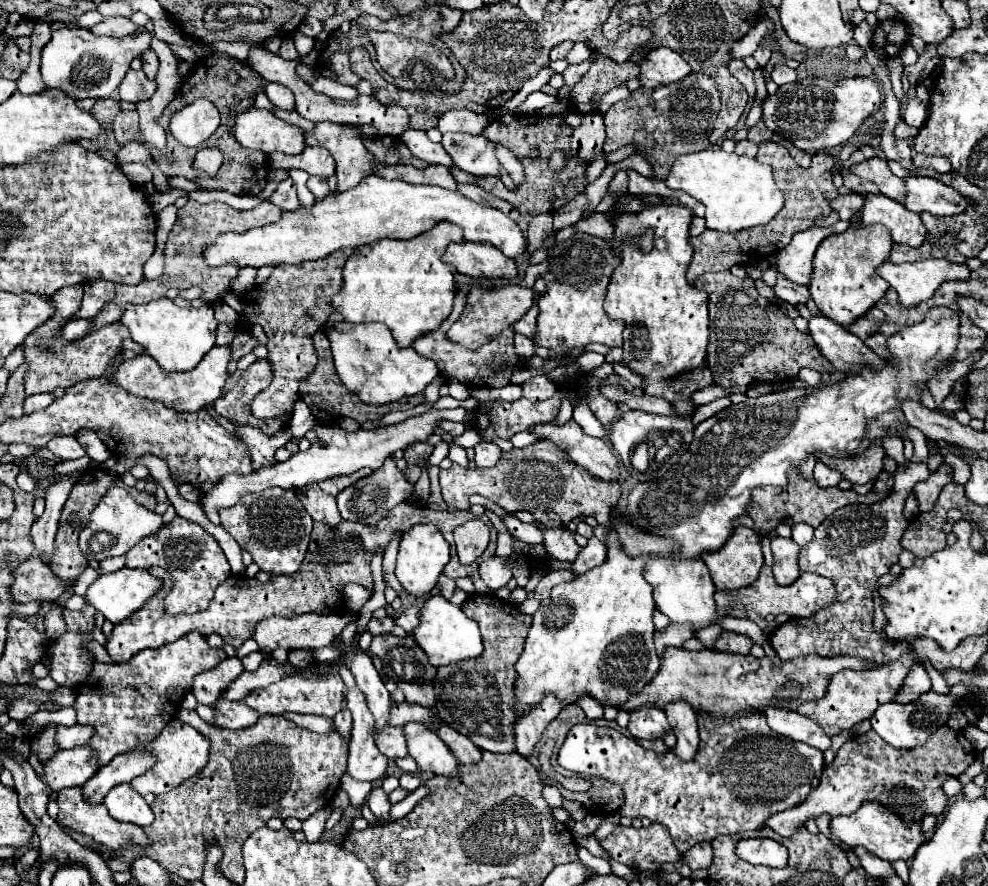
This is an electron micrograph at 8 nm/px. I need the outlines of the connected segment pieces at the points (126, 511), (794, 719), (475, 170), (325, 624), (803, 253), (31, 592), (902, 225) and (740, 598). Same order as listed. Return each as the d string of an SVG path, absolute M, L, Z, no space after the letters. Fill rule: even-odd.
M113 487L109 489L109 493L103 497L103 501L97 505L97 509L91 513L87 525L81 529L79 533L79 549L81 553L87 557L87 559L97 559L97 561L103 561L103 559L109 559L109 557L119 557L119 555L125 555L139 539L147 537L147 535L153 535L157 533L159 529L163 527L163 521L161 521L161 515L137 505L129 493L125 489L119 489L119 487ZM99 531L109 531L115 539L115 545L109 549L109 551L101 551L101 553L91 553L89 551L89 541L95 533Z
M767 707L767 709L763 709L763 715L767 719L767 725L771 725L771 729L775 729L781 735L791 737L793 741L803 741L821 751L825 751L831 745L831 739L823 733L823 729L815 721L811 721L809 717L803 717L791 709Z
M445 133L443 147L453 159L453 165L477 177L499 175L499 161L495 157L493 141L483 135L469 133Z
M307 613L307 615L297 615L293 619L287 617L269 617L265 621L261 621L255 627L253 639L259 643L261 651L263 649L277 649L277 647L285 647L285 649L303 649L303 647L327 647L351 621L357 621L359 613L345 613L345 615L315 615L315 613Z
M837 221L833 227L813 227L795 233L791 243L777 253L777 261L773 267L789 281L795 281L799 285L809 285L813 273L811 261L819 243L833 233L843 233L847 227L849 227L847 221Z
M29 559L21 563L15 571L15 583L13 583L13 597L15 601L55 601L69 589L69 583L59 581L55 573L41 563L41 559Z
M883 195L865 197L865 205L861 209L861 223L883 223L891 231L895 243L903 243L909 247L921 247L927 235L927 229L917 213L911 213L901 203Z
M763 565L755 583L751 583L743 589L737 589L737 591L717 591L715 593L715 603L717 603L721 617L727 617L727 615L747 617L747 619L755 621L757 625L761 625L761 621L767 615L779 615L779 613L785 613L789 617L791 615L793 617L811 617L813 613L817 613L825 605L831 605L833 601L835 601L835 587L829 579L821 579L819 575L813 575L813 573L803 573L795 583L781 587L773 581L771 567L767 567L767 565Z

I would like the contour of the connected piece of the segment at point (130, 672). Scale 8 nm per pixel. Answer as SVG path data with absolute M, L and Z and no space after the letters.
M187 633L179 641L163 645L159 649L143 649L135 657L131 657L131 661L125 661L125 663L95 661L95 665L91 667L91 673L87 675L87 681L83 681L83 685L75 687L77 699L73 703L73 709L77 711L79 725L91 725L95 729L95 733L89 741L89 747L97 751L99 765L107 765L107 763L111 763L113 757L133 751L137 747L145 747L149 741L153 741L179 711L177 701L181 701L191 691L195 675L217 667L225 657L227 657L225 651L209 647L209 643L203 635Z

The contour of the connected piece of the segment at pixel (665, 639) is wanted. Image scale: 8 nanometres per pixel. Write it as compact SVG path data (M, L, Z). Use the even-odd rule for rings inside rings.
M670 623L662 631L655 630L654 644L660 664L663 662L663 653L666 647L681 647L685 641L694 636L694 631L689 624Z

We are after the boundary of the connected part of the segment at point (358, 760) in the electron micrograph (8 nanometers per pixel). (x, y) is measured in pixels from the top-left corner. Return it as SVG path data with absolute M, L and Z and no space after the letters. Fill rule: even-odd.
M355 687L347 693L347 709L353 715L353 731L349 743L349 763L347 773L357 781L377 781L385 775L387 757L383 757L373 743L375 717L365 703L363 693Z

